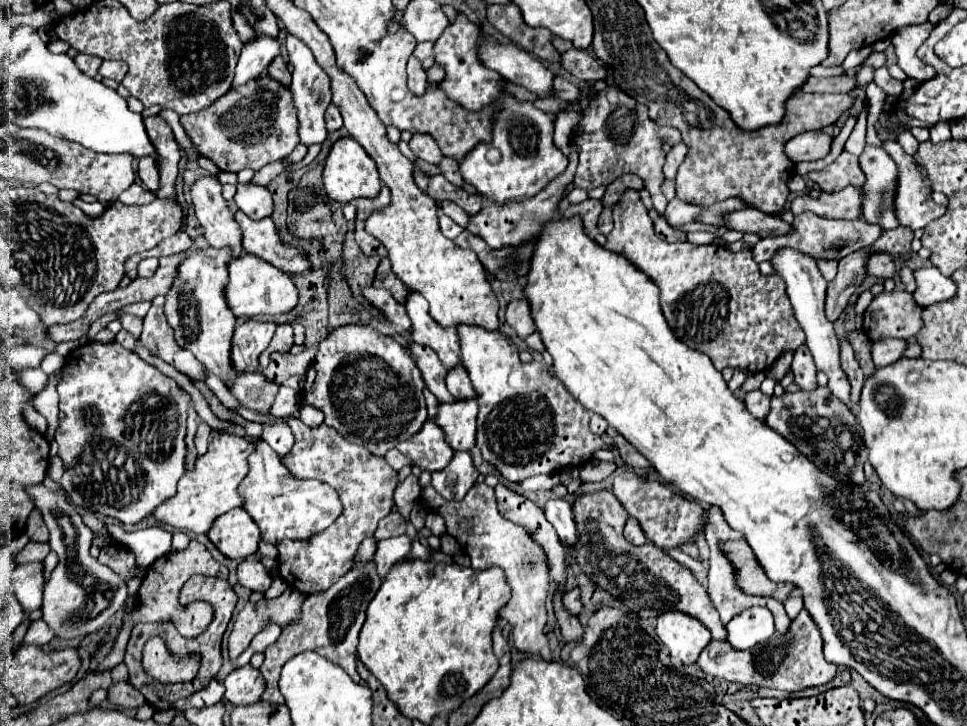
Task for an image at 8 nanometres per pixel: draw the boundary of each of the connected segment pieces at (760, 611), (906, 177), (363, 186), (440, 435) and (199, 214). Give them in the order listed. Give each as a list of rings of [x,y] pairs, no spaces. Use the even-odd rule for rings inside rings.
[[[748,608],[742,610],[732,622],[726,624],[728,642],[736,650],[748,650],[756,644],[762,644],[772,638],[774,634],[774,618],[770,610],[764,608]]]
[[[884,140],[882,148],[888,152],[888,156],[896,162],[898,166],[898,180],[896,180],[896,198],[894,198],[894,210],[896,210],[896,220],[900,222],[900,226],[908,226],[908,228],[924,228],[928,222],[940,218],[946,208],[944,206],[936,206],[934,200],[930,198],[932,190],[926,178],[926,172],[914,162],[912,156],[908,156],[898,142],[894,140]]]
[[[344,136],[332,144],[324,162],[322,180],[324,180],[324,190],[328,192],[328,196],[338,202],[350,202],[358,196],[376,196],[380,192],[380,178],[378,178],[376,164],[366,154],[366,150],[360,148],[356,140],[350,136]]]
[[[426,420],[420,432],[416,432],[412,438],[404,442],[398,442],[396,448],[428,472],[442,470],[454,454],[448,442],[444,442],[444,432],[432,420]]]
[[[200,176],[190,188],[196,218],[204,226],[204,238],[210,246],[230,246],[232,256],[242,252],[242,234],[234,222],[234,212],[228,210],[228,202],[222,198],[222,184],[214,176]]]

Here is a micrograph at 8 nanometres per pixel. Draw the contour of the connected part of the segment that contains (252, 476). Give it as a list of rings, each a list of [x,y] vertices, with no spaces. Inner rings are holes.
[[[252,438],[254,452],[248,456],[250,470],[238,486],[238,494],[244,498],[244,510],[260,528],[262,540],[278,544],[284,538],[306,540],[326,530],[342,512],[336,490],[320,480],[292,478],[290,470],[280,462],[280,456],[262,440]]]

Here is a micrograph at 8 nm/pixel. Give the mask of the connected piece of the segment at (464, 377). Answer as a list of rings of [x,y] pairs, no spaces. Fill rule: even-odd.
[[[454,366],[452,370],[448,370],[446,374],[446,386],[448,386],[448,392],[454,396],[454,398],[474,398],[476,392],[470,384],[470,378],[468,378],[468,372],[464,370],[464,366]]]

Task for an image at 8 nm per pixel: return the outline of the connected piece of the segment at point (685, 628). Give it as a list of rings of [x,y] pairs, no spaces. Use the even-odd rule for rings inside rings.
[[[678,610],[658,616],[656,634],[670,650],[670,656],[680,658],[684,664],[694,664],[702,648],[712,640],[710,630],[700,620]]]

